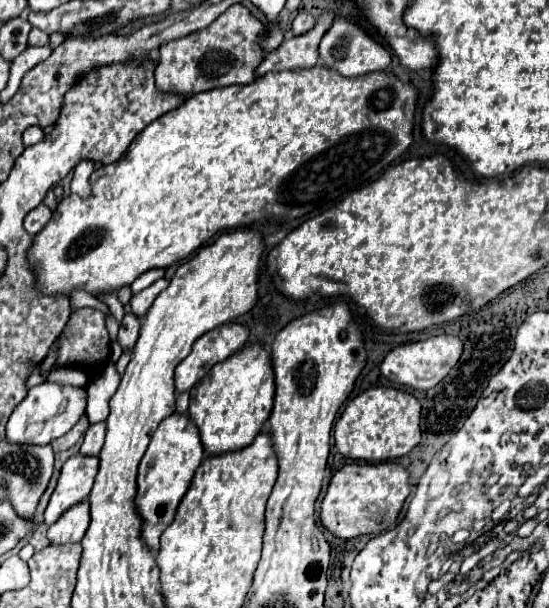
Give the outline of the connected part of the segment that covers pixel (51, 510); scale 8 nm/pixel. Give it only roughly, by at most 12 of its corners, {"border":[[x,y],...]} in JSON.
{"border":[[98,456],[64,462],[44,512],[46,526],[90,494]]}

